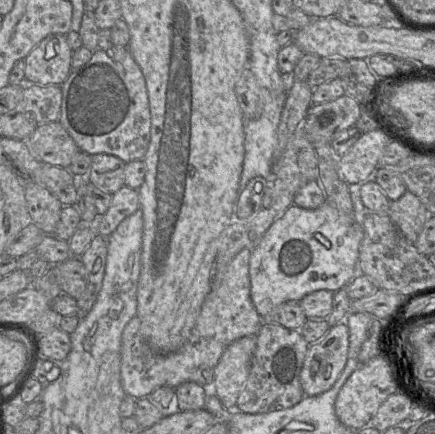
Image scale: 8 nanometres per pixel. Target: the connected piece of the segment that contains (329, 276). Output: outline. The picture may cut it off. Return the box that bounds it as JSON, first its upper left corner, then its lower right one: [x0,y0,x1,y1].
[249,202,363,318]

